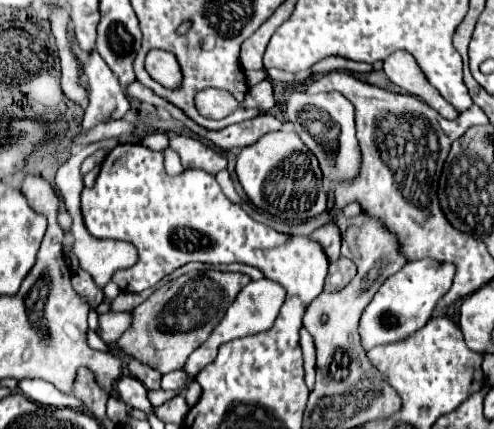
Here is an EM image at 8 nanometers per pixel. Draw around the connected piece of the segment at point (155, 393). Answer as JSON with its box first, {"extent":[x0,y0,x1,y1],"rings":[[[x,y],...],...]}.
{"extent":[147,389,185,406],"rings":[[[162,389],[148,390],[147,396],[152,406],[160,406],[167,400],[171,399],[171,396],[175,396],[175,394],[183,394],[183,392],[185,392],[185,390],[176,390],[176,391],[165,391]]]}

